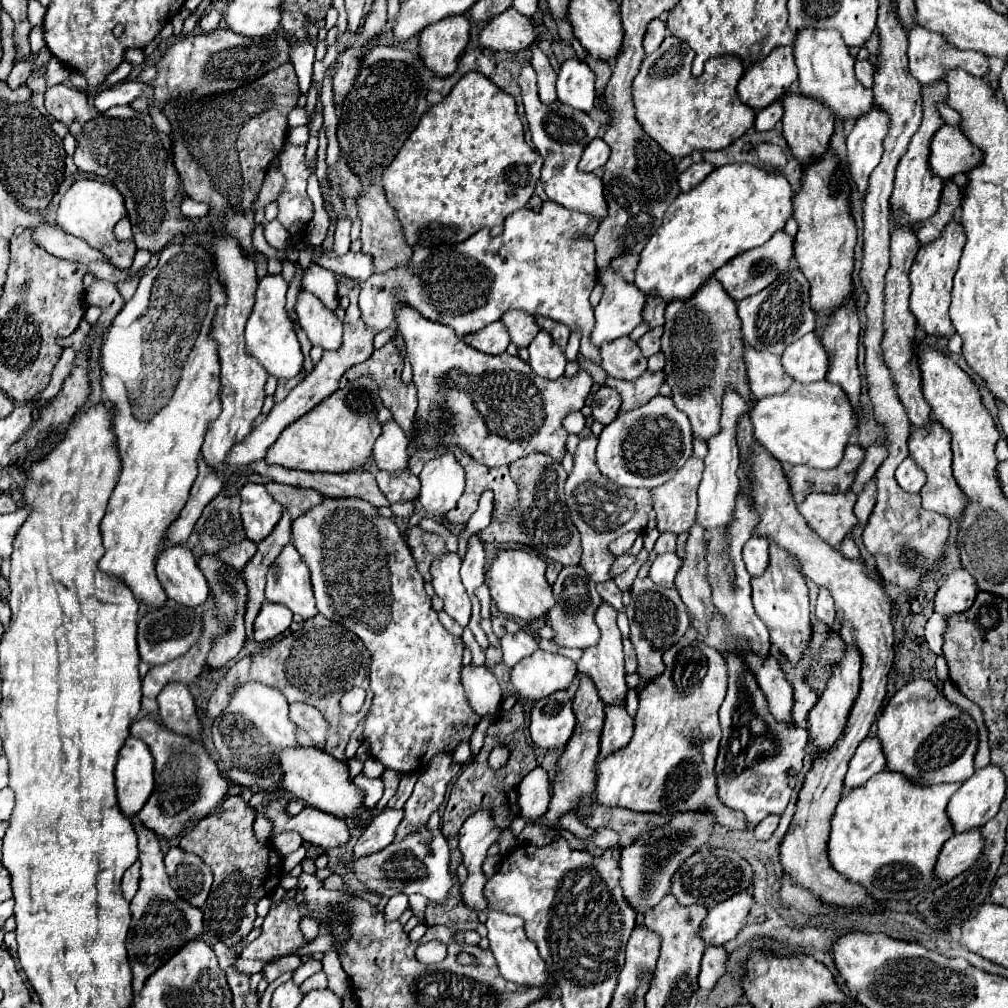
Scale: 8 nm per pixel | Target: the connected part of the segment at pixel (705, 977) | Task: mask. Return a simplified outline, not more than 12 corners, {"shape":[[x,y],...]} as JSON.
{"shape":[[709,946],[701,960],[699,988],[711,990],[725,972],[727,952]]}

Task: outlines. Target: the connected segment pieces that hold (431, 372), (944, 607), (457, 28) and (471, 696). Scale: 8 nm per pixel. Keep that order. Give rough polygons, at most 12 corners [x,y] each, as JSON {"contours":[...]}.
{"contours":[[[407,304],[415,448],[561,462],[593,384],[487,356]],[[959,568],[935,596],[935,612],[961,614],[979,592],[975,578]],[[451,16],[421,32],[419,56],[445,78],[455,72],[471,26]],[[469,664],[461,682],[481,718],[501,714],[503,692],[491,670]]]}

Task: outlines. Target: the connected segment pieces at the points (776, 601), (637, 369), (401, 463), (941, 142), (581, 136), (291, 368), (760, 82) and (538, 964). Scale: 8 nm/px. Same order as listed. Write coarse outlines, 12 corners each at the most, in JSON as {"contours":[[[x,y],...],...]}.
{"contours":[[[769,542],[751,580],[771,644],[799,662],[811,640],[799,562]],[[629,336],[599,346],[603,370],[635,380],[647,358]],[[395,420],[373,448],[377,468],[403,472],[409,440]],[[945,124],[929,164],[943,180],[981,166],[983,152],[959,126]],[[521,64],[533,144],[549,200],[601,222],[603,182],[577,170],[601,124],[561,102],[543,104]],[[267,274],[245,330],[247,352],[275,378],[305,360],[285,310],[287,282]],[[779,46],[737,84],[743,104],[763,110],[797,80],[793,48]],[[491,910],[487,930],[501,976],[553,990],[519,916]]]}

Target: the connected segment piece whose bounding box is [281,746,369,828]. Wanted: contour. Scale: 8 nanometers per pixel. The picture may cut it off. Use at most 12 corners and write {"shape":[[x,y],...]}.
{"shape":[[319,748],[281,754],[283,788],[355,826],[369,824],[347,764]]}

